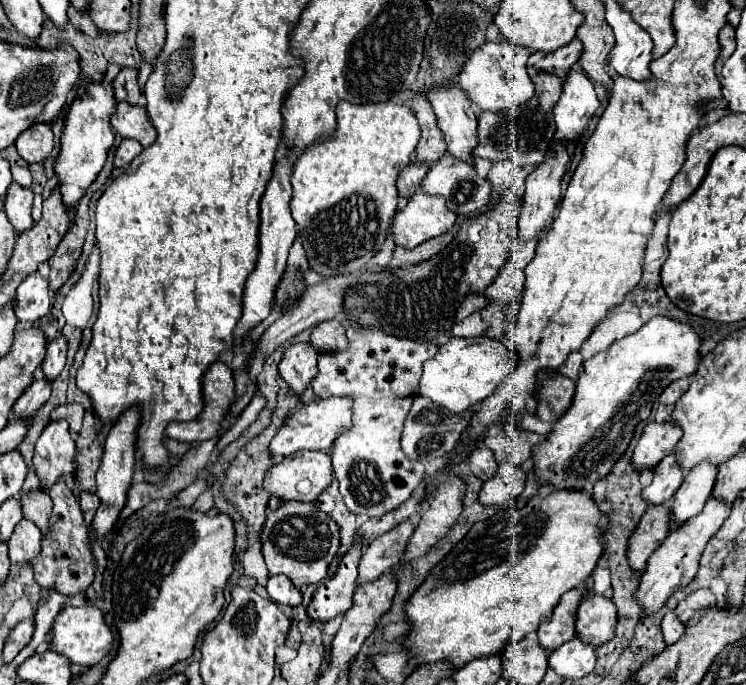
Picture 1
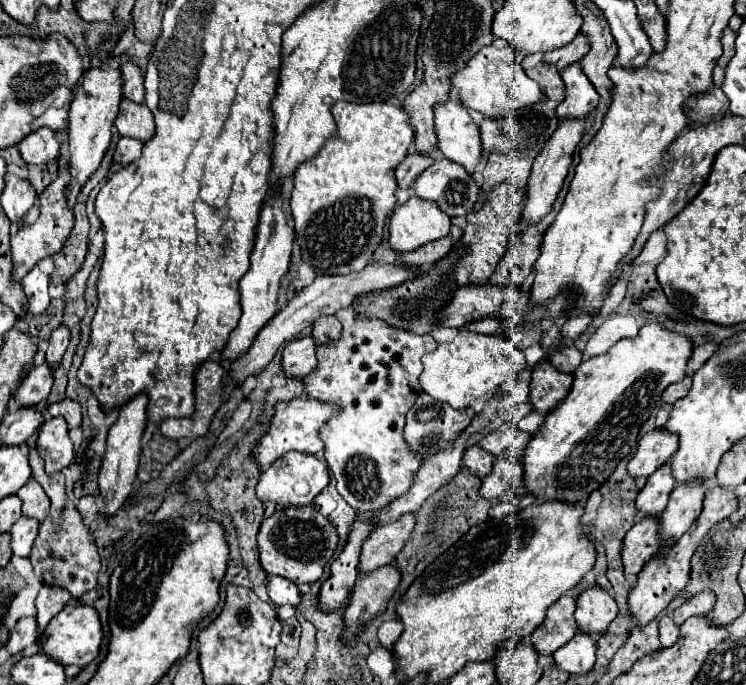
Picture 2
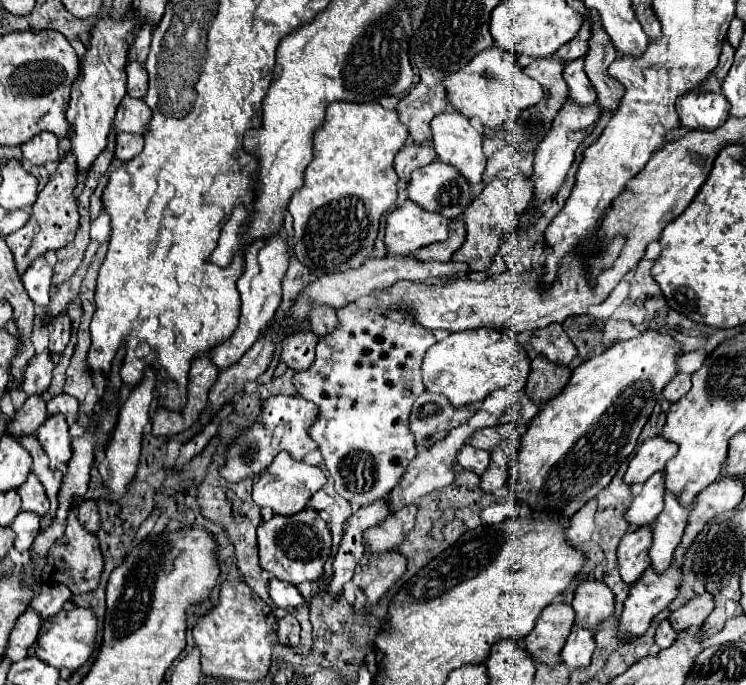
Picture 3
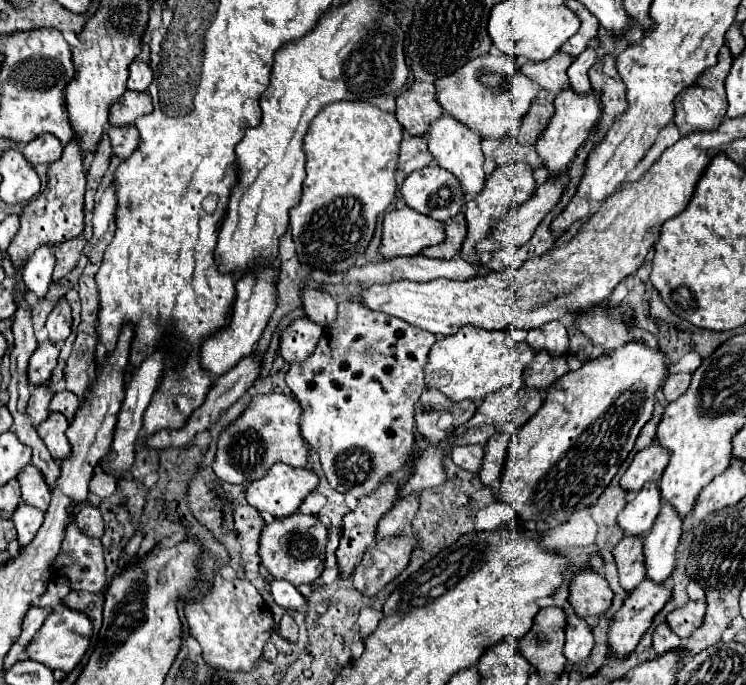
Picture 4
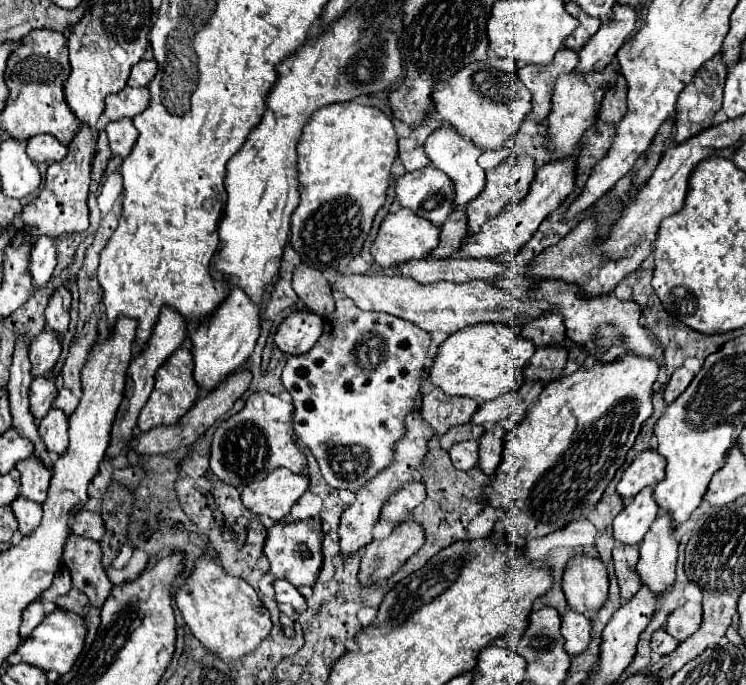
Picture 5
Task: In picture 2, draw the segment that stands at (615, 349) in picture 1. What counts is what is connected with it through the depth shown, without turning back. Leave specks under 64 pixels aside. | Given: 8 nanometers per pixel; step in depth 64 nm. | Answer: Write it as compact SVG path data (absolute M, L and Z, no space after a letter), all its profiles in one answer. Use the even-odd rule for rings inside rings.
M650 322L640 328L638 336L624 338L616 342L608 352L594 356L580 364L574 372L574 384L570 396L550 412L546 424L540 432L530 440L524 450L524 486L528 492L538 494L544 492L546 500L568 500L580 502L590 496L590 492L608 480L612 470L616 470L618 462L630 452L632 444L636 442L640 426L650 418L652 410L656 408L660 394L672 382L678 382L686 376L688 362L692 356L694 344L690 336L678 334L668 330L660 322Z

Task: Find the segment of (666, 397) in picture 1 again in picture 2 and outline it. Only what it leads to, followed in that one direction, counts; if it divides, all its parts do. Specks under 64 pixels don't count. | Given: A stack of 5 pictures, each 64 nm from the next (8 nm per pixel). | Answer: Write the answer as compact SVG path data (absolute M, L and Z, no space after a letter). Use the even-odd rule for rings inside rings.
M686 376L686 378L680 380L680 382L670 384L670 386L666 388L666 392L662 394L662 400L668 402L668 404L674 404L674 402L680 400L684 394L688 394L688 390L690 390L690 376Z

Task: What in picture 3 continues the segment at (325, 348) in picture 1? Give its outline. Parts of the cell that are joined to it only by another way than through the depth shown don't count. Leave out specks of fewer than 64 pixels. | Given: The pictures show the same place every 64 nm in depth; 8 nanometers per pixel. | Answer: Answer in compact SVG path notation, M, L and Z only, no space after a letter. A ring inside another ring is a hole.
M316 308L316 310L312 310L310 324L312 324L312 332L316 336L324 338L336 330L338 318L336 318L336 312L332 308Z

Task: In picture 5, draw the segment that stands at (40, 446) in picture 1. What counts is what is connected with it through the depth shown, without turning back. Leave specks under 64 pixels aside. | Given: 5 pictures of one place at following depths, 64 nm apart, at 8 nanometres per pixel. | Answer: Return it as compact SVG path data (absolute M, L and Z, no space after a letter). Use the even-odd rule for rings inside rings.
M52 408L44 420L38 424L40 438L46 444L46 448L58 456L64 456L68 450L68 418L62 410Z

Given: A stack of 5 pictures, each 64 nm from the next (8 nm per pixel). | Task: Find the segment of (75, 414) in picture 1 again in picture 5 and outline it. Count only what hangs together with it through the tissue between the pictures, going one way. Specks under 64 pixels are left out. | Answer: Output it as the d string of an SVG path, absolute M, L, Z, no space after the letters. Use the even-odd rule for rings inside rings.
M62 388L54 400L54 408L60 408L66 416L70 416L78 406L78 398L68 390L68 388Z

